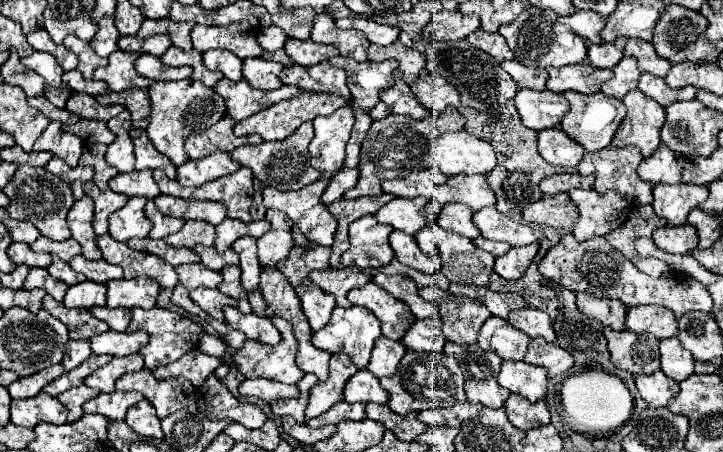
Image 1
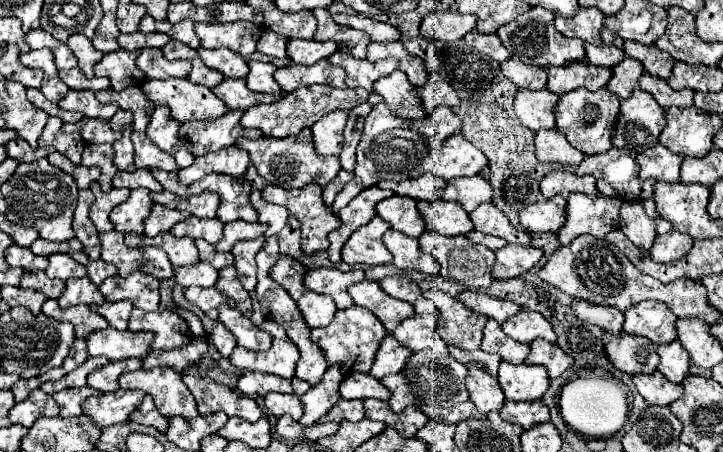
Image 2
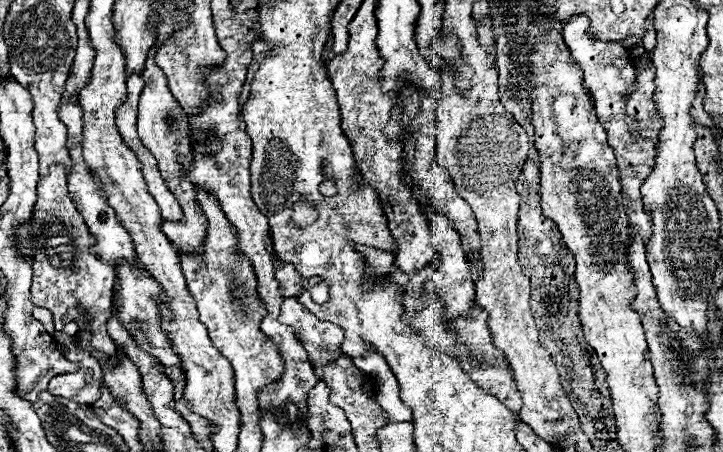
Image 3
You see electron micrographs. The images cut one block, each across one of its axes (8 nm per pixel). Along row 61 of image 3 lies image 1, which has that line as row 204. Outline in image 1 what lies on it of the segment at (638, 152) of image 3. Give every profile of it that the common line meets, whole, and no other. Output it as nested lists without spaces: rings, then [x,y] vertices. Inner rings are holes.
[[[570,190],[572,202],[578,206],[578,220],[572,228],[576,240],[588,240],[592,236],[606,236],[620,228],[630,214],[630,204],[618,192],[598,194],[596,190]]]

